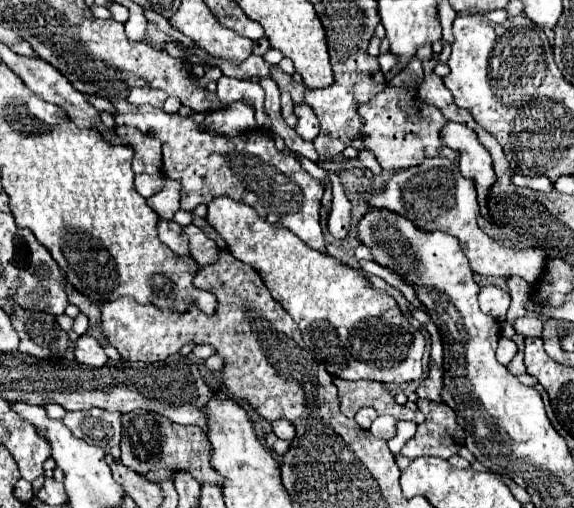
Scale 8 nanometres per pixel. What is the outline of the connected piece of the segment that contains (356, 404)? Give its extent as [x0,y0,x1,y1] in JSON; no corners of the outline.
[335,378,415,420]

